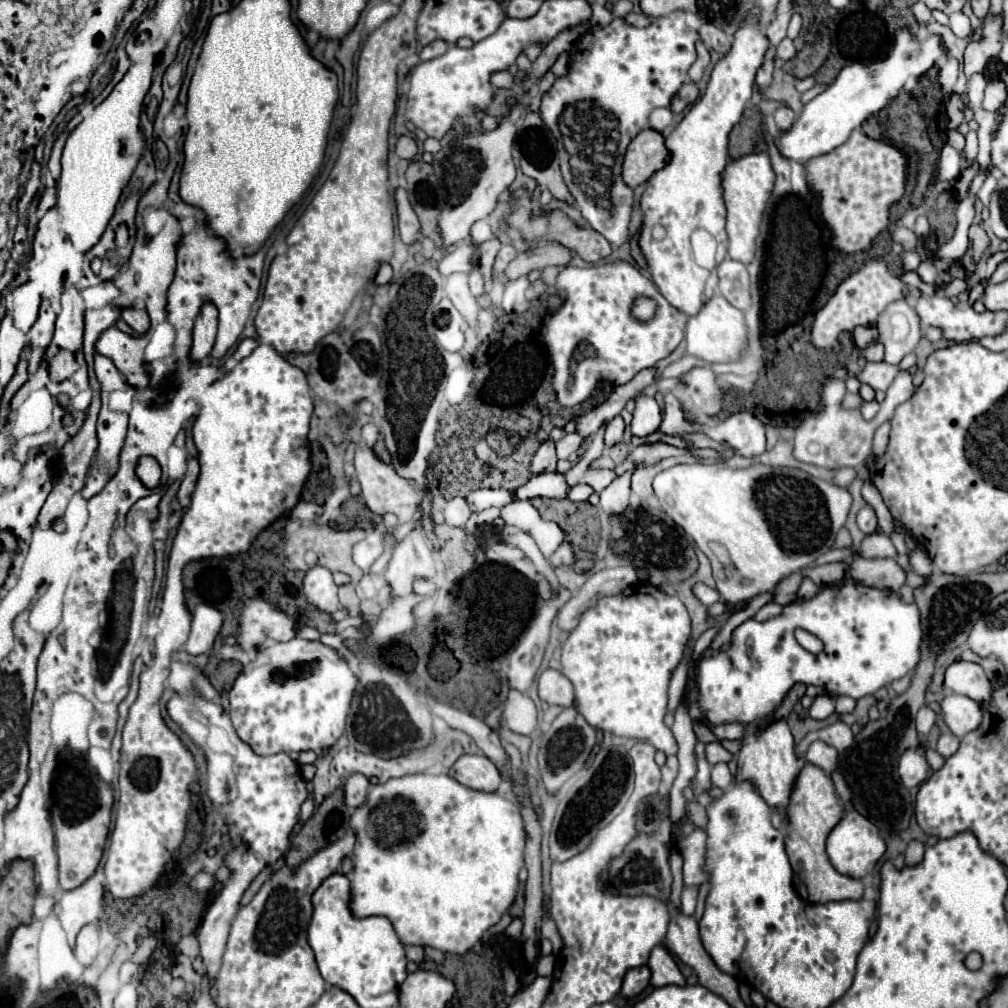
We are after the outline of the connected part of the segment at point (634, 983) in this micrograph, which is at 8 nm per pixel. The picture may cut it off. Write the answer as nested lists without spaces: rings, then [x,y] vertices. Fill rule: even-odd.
[[[647,965],[643,967],[635,967],[635,969],[629,969],[625,979],[623,979],[623,987],[621,987],[621,997],[635,997],[639,995],[647,985],[649,985],[649,979],[651,979],[651,971]]]

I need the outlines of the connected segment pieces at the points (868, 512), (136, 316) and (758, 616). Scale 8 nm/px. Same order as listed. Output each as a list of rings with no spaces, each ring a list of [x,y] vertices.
[[[863,507],[863,509],[857,513],[857,525],[859,525],[859,529],[861,529],[865,535],[877,531],[875,511],[873,511],[871,507]]]
[[[125,307],[121,309],[121,317],[125,319],[125,323],[139,335],[143,335],[149,329],[149,315],[145,309],[137,309],[137,307]]]
[[[770,602],[763,606],[757,613],[755,613],[755,615],[753,615],[753,619],[755,619],[755,621],[765,621],[769,618],[780,615],[782,609],[783,606],[775,602]]]

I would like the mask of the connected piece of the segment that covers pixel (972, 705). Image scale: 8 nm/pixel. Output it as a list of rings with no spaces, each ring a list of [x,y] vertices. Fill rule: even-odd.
[[[945,695],[941,705],[941,717],[949,731],[961,739],[961,735],[973,731],[981,723],[981,705],[965,695]]]

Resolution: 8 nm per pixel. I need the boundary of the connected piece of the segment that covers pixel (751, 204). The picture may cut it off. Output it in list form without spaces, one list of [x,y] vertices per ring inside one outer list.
[[[751,153],[739,159],[729,159],[721,173],[721,189],[723,201],[727,207],[727,235],[729,235],[729,257],[741,263],[749,263],[753,259],[753,239],[757,239],[757,223],[761,223],[761,211],[765,211],[765,203],[773,191],[775,173],[769,163],[769,155]]]

